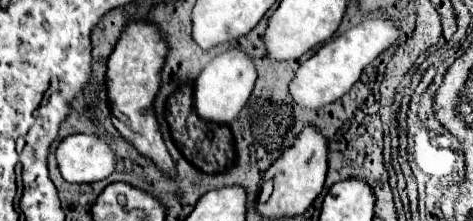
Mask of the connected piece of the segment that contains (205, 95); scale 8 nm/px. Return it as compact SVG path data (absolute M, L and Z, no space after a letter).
M228 49L226 53L214 57L194 81L194 109L196 113L214 123L230 123L238 117L246 105L256 81L256 69L252 59L240 49Z

